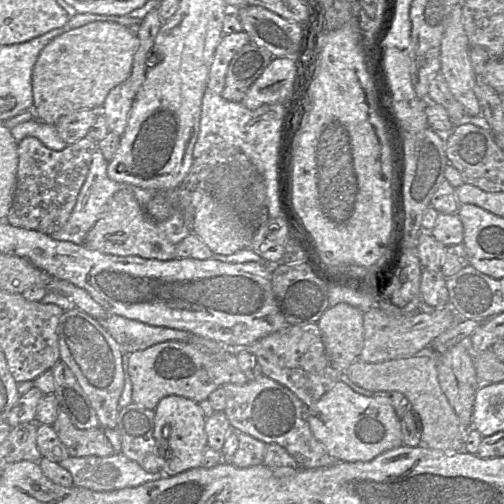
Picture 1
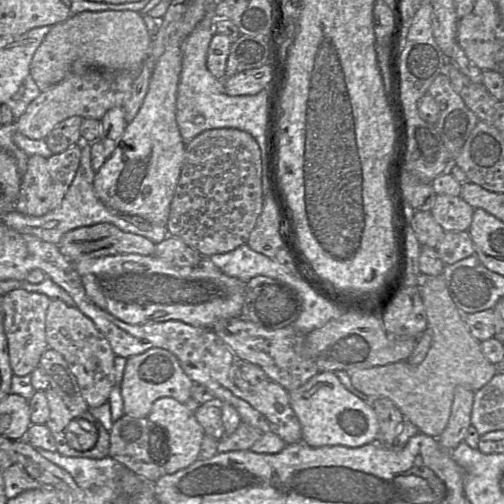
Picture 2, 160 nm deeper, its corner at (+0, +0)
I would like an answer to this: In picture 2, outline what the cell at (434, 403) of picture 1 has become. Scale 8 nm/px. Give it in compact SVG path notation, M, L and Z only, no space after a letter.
M442 274L437 276L423 276L419 285L422 301L426 311L428 331L432 335L432 345L418 365L412 365L408 361L398 361L383 366L346 371L354 388L369 396L369 398L388 398L402 412L405 420L409 420L419 432L437 438L444 431L451 413L454 390L458 385L463 385L476 392L486 385L497 373L497 366L491 363L483 354L480 342L469 332L464 322L461 311L452 300L446 281Z

